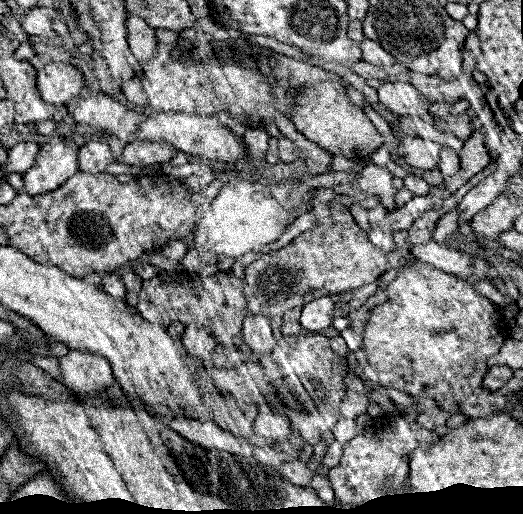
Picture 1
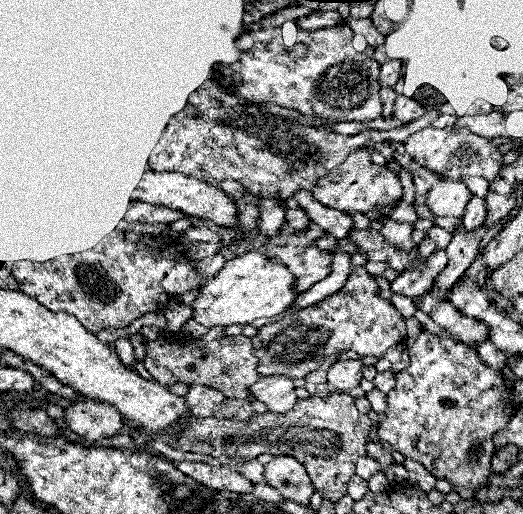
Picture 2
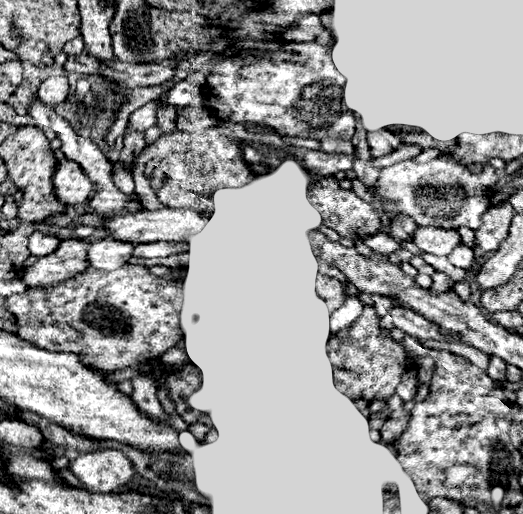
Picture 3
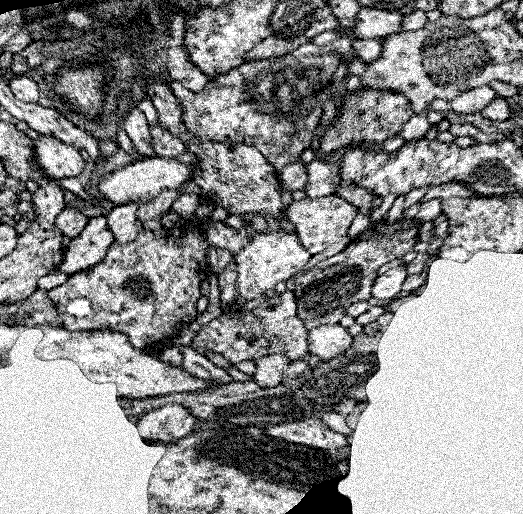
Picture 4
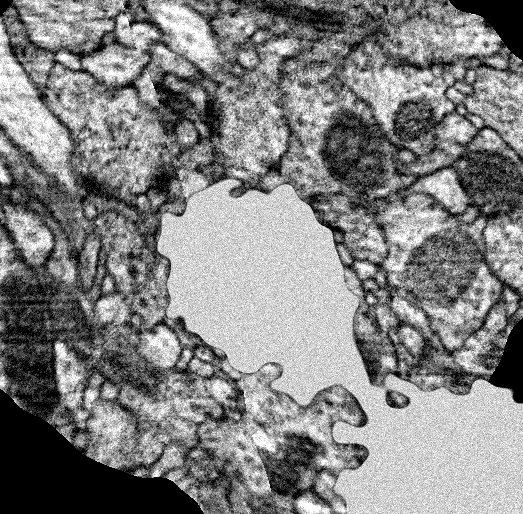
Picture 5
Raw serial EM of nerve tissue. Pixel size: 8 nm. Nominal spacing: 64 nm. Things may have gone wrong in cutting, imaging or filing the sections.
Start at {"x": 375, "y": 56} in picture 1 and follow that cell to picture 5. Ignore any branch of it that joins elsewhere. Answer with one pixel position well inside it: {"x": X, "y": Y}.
{"x": 443, "y": 185}

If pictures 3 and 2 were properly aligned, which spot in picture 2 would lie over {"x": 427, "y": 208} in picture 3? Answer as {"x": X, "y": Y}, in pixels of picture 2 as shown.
{"x": 450, "y": 168}

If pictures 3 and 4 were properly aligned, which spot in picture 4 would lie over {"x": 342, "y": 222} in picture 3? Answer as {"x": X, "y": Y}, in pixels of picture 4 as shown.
{"x": 370, "y": 125}

